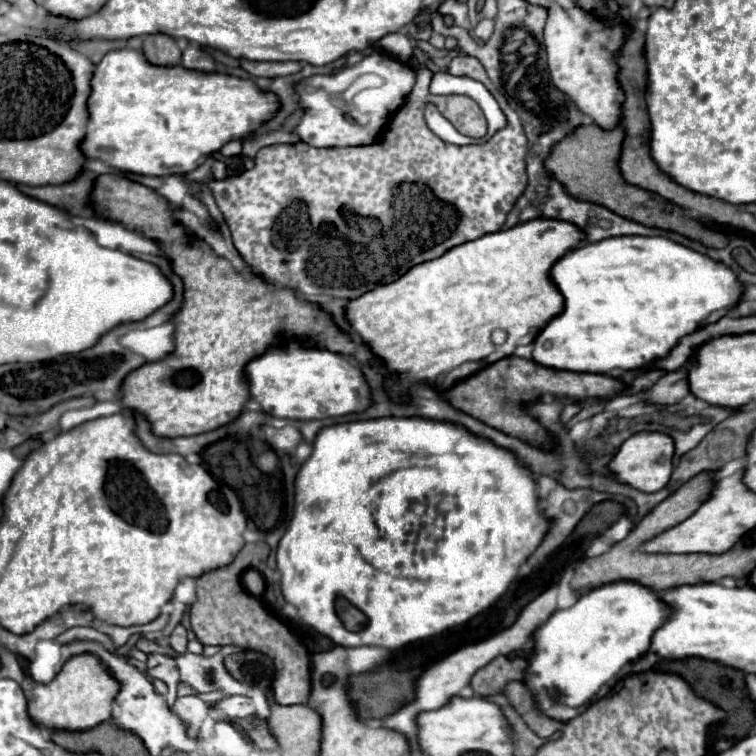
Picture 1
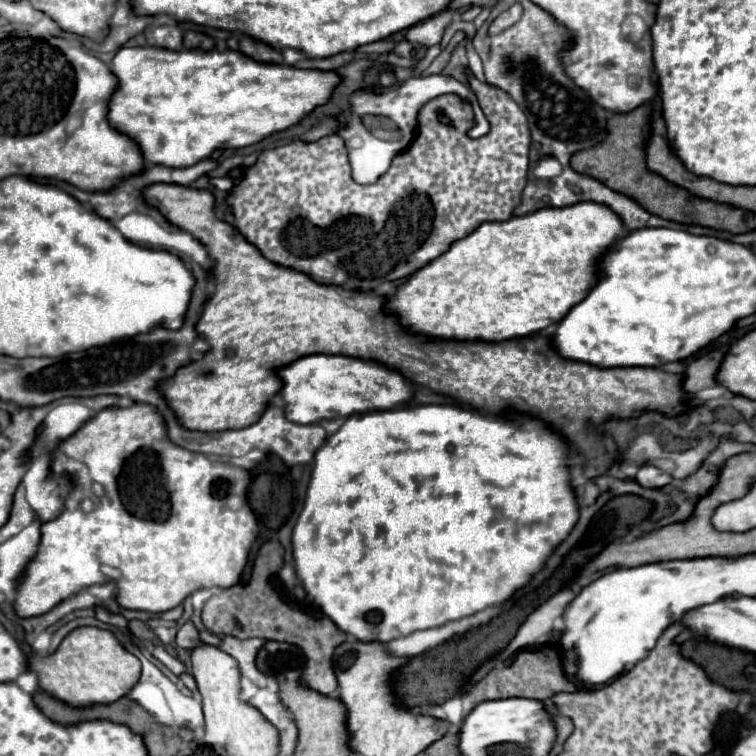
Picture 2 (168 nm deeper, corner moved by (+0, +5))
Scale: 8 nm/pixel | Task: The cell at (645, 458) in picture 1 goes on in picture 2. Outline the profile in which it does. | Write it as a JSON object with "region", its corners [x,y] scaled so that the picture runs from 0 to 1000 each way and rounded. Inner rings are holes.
{"region":[[[852,615],[841,626],[841,636],[857,647],[876,647],[876,644],[886,642],[889,631],[865,615]]]}

